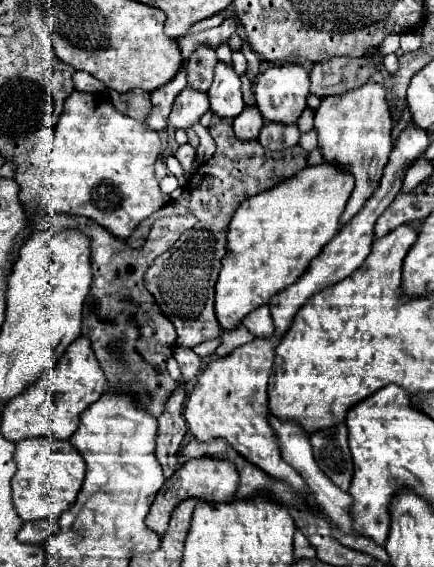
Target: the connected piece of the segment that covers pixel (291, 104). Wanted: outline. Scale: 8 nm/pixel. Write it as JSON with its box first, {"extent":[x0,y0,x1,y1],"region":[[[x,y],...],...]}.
{"extent":[251,64,309,124],"region":[[[299,64],[271,66],[263,74],[259,74],[251,86],[253,86],[253,94],[255,94],[255,100],[257,100],[257,106],[259,106],[259,110],[261,110],[265,120],[291,124],[291,122],[297,122],[297,118],[301,116],[301,112],[307,106],[309,74]]]}

